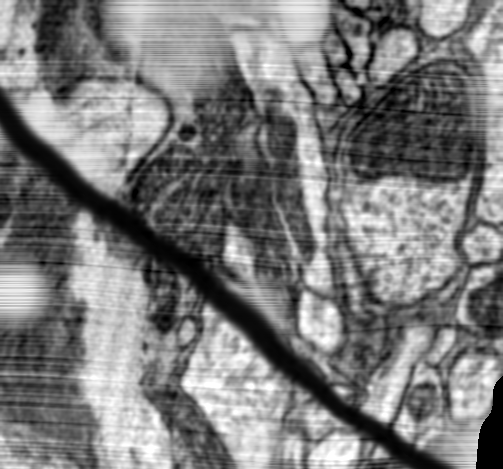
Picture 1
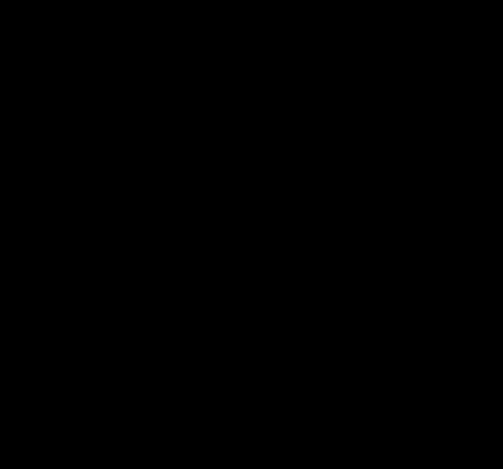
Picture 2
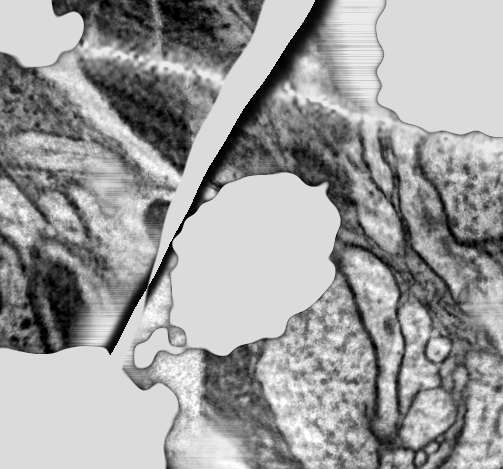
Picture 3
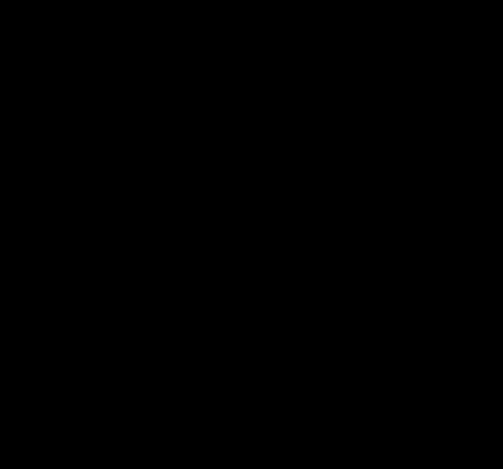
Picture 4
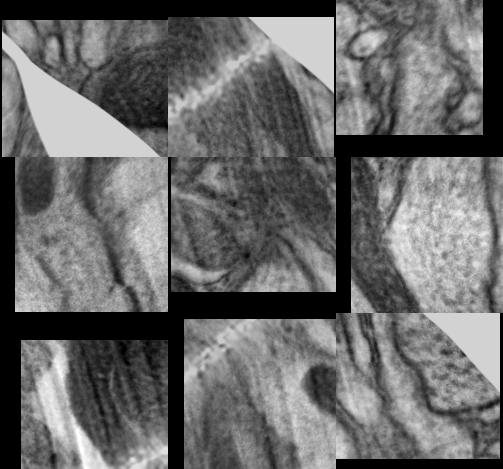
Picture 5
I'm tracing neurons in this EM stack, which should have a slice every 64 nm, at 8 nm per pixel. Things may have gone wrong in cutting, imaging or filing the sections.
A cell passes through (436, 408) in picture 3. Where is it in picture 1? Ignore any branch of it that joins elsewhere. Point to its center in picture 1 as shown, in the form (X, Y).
(332, 462)

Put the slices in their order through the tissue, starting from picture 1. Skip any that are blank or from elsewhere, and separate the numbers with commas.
1, 5, 3

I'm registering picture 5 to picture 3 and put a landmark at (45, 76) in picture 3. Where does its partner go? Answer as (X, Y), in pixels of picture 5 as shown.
(42, 423)

